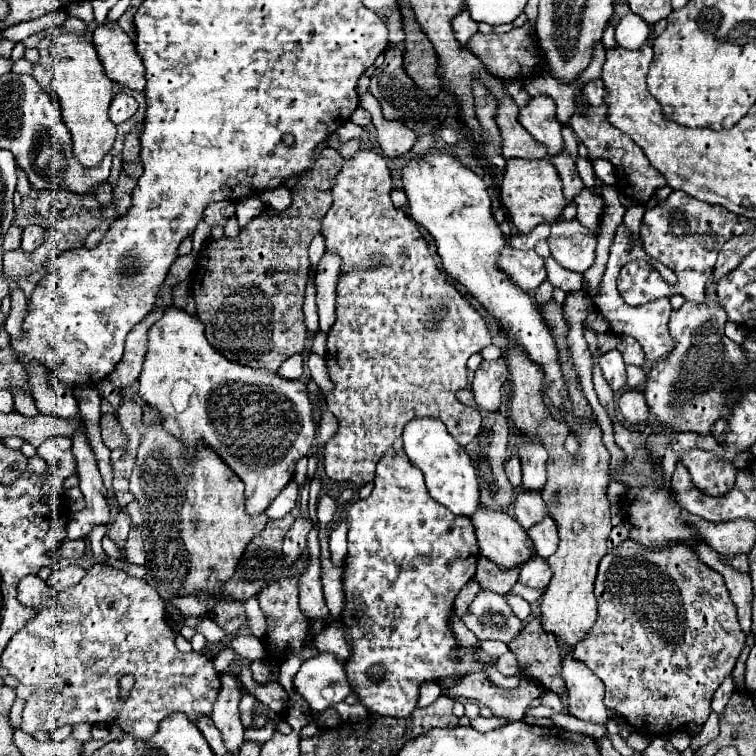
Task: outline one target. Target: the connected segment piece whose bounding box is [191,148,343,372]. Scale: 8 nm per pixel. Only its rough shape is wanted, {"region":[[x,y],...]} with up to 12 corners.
{"region":[[325,148],[191,288],[227,360],[277,372],[307,342],[309,244],[343,166]]}

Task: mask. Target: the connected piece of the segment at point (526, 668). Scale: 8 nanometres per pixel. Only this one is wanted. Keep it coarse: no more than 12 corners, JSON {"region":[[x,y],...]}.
{"region":[[541,618],[529,620],[509,642],[523,676],[565,692],[561,650],[543,630]]}

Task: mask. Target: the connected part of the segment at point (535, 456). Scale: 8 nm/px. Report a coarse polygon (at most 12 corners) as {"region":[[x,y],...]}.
{"region":[[521,436],[523,490],[545,486],[547,452]]}

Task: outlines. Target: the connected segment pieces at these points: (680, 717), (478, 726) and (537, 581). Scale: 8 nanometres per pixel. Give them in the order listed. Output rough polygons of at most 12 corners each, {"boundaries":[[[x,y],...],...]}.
{"boundaries":[[[683,544],[603,556],[573,648],[647,738],[701,732],[745,634]],[[475,718],[471,726],[477,732],[487,732],[501,722],[497,718]],[[529,558],[519,572],[519,582],[547,588],[551,568],[545,558]]]}

